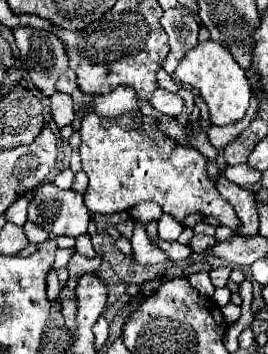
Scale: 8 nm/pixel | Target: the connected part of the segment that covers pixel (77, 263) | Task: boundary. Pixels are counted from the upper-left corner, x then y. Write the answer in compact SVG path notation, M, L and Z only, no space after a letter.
M73 254L71 256L71 260L69 260L69 264L67 264L67 270L69 270L69 276L71 278L79 278L79 276L83 276L83 272L87 274L87 272L97 272L99 270L99 266L101 266L101 256L97 254L95 258L87 258L87 256L81 256L81 254Z

